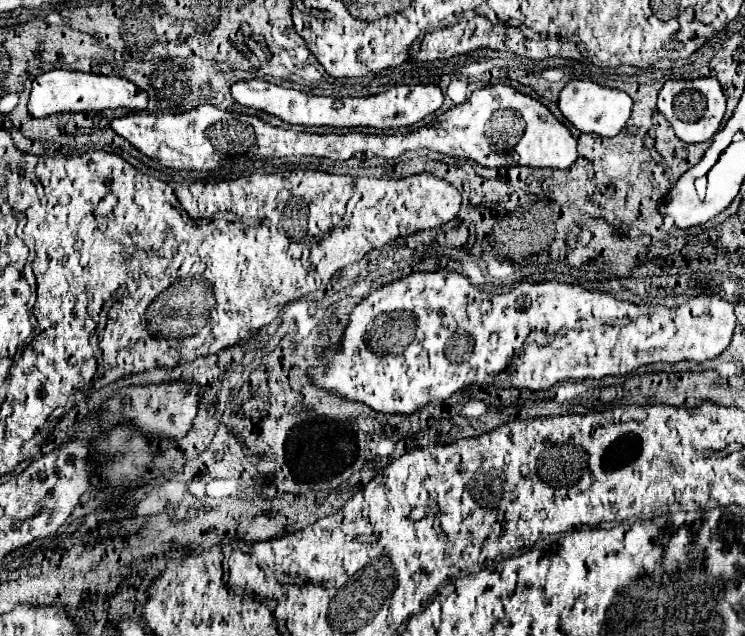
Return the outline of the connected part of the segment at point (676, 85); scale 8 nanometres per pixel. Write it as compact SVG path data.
M700 77L692 81L666 81L658 93L658 111L674 127L676 137L686 143L702 143L712 139L718 131L726 111L726 97L714 77Z

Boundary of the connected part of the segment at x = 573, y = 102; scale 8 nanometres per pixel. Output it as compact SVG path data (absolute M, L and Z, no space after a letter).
M570 81L566 87L560 91L558 107L562 115L582 133L596 133L602 137L614 137L620 133L620 129L626 125L630 113L632 113L632 99L620 91L620 89L610 89L602 87L592 81Z

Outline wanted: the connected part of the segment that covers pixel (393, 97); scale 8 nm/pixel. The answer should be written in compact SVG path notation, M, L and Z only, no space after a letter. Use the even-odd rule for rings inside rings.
M238 81L232 85L232 97L246 107L272 113L286 123L292 125L316 125L316 127L376 127L376 129L396 129L408 127L418 123L430 113L436 113L442 103L444 95L442 89L434 83L430 85L400 85L392 87L390 91L372 95L372 97L356 97L356 99L334 99L334 97L314 97L306 95L296 89L278 87L266 81Z

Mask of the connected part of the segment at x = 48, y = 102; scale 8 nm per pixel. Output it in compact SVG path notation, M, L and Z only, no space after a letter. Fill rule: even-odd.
M54 69L34 79L28 111L32 117L48 117L56 113L100 113L106 109L130 109L130 111L144 111L148 107L148 95L132 81L124 77L106 77L94 73L80 73L80 71L66 71Z

